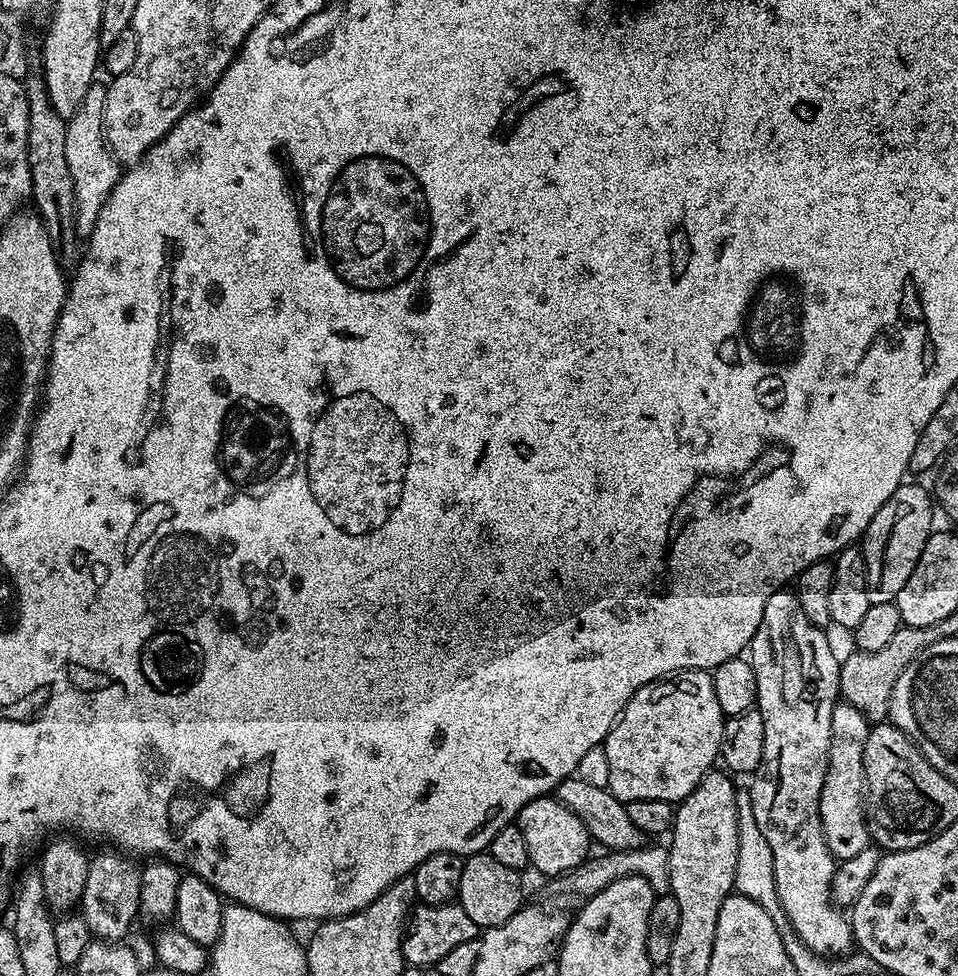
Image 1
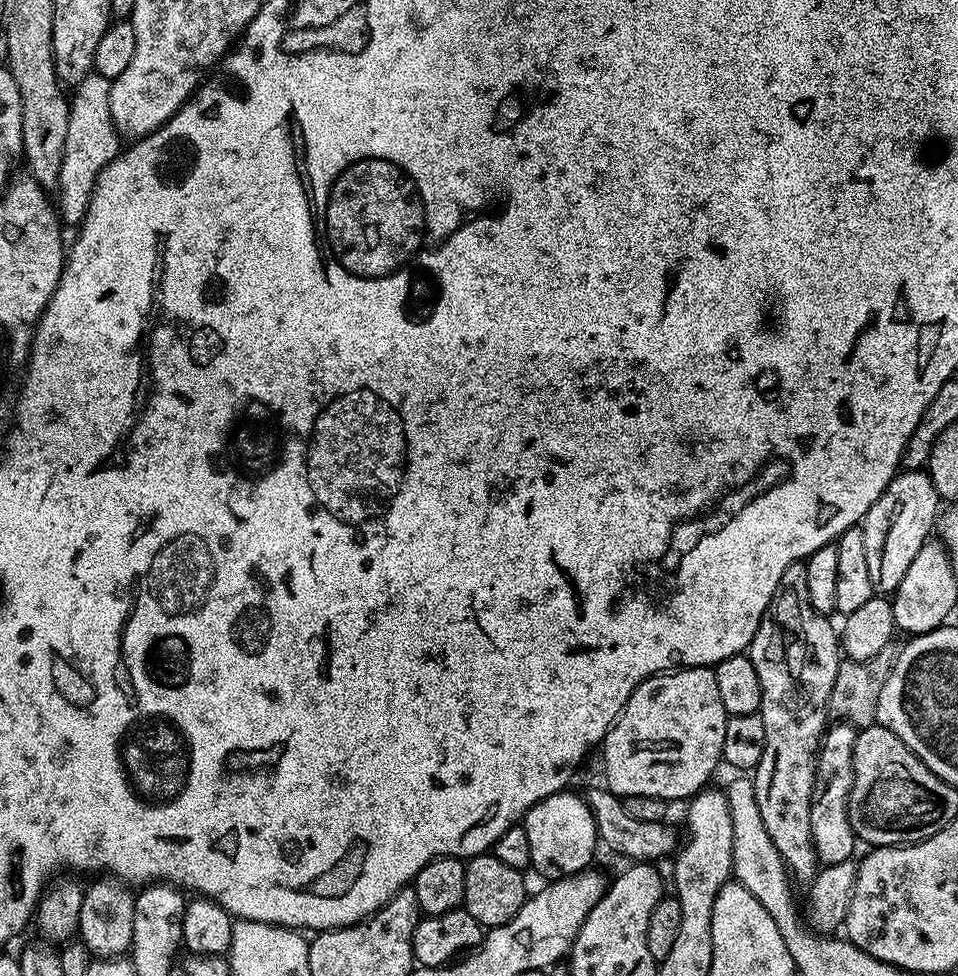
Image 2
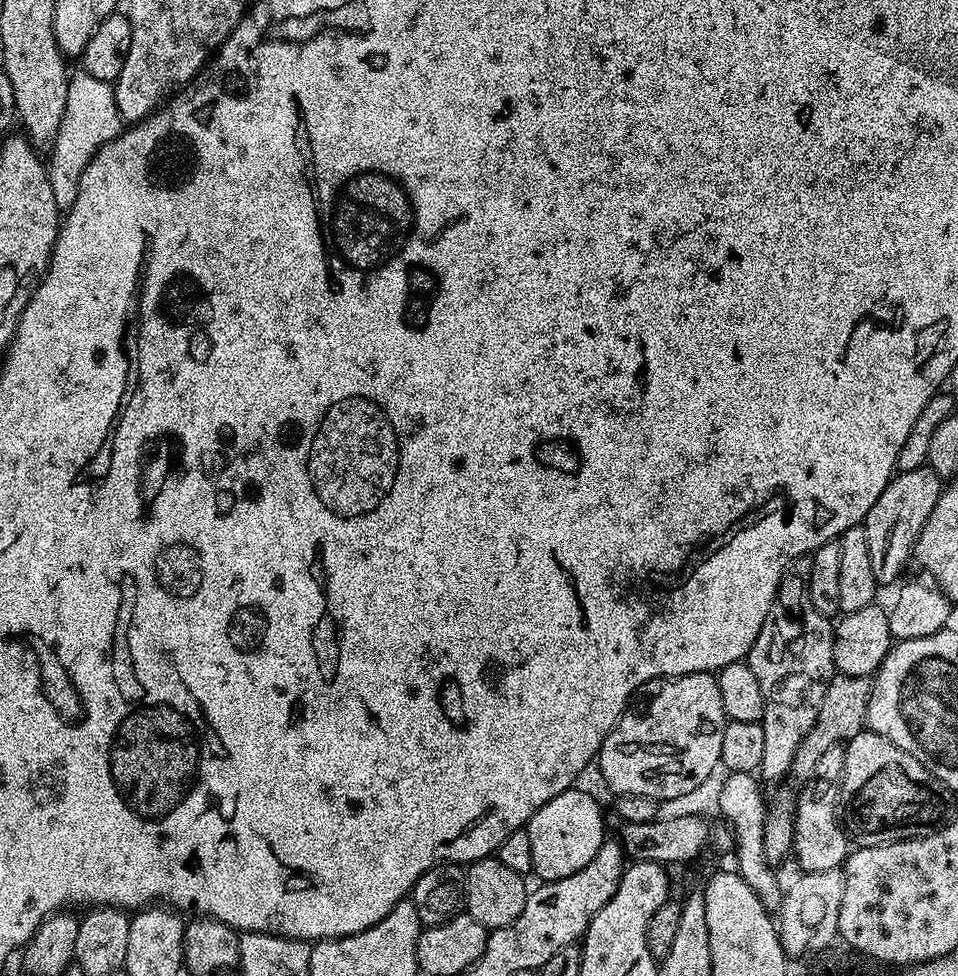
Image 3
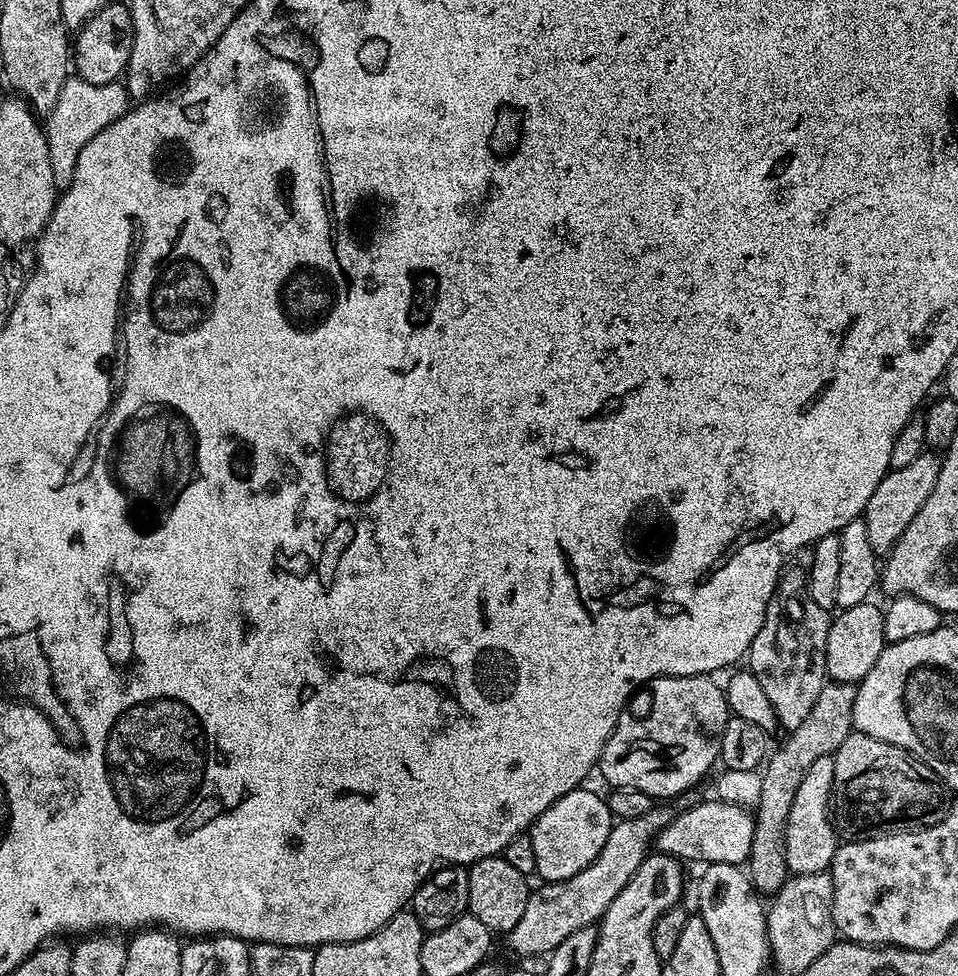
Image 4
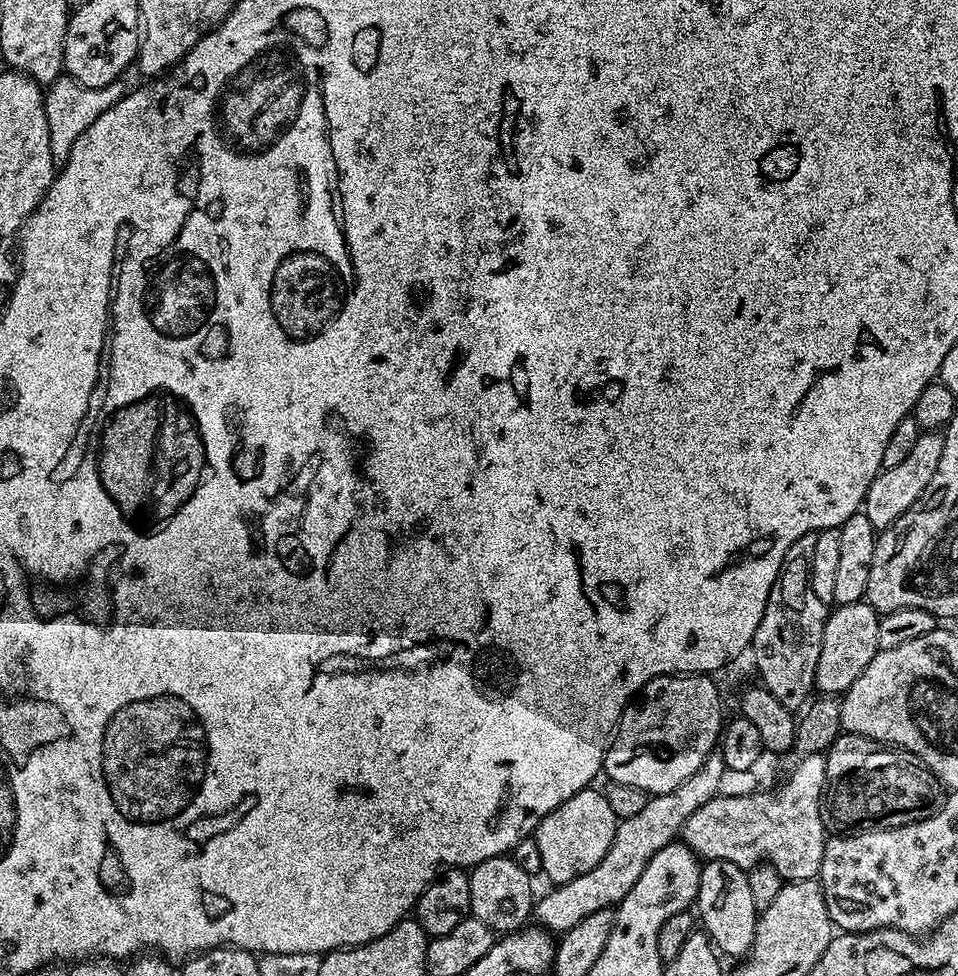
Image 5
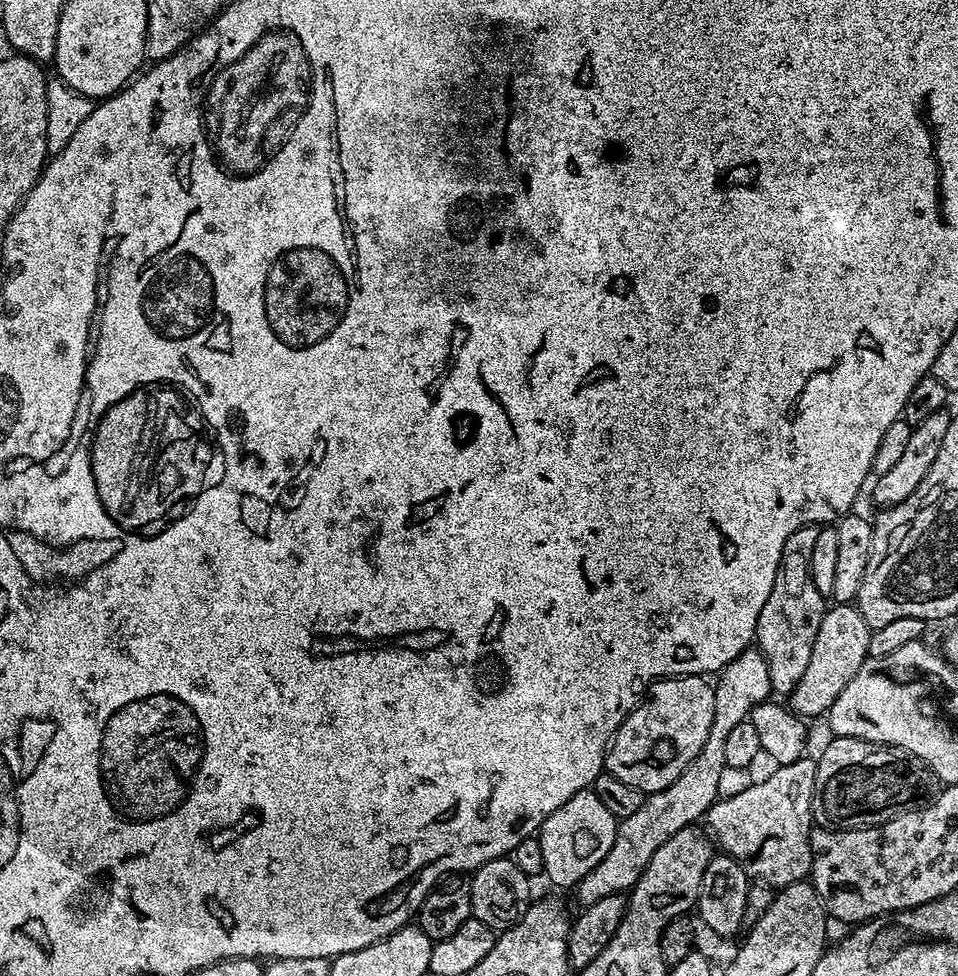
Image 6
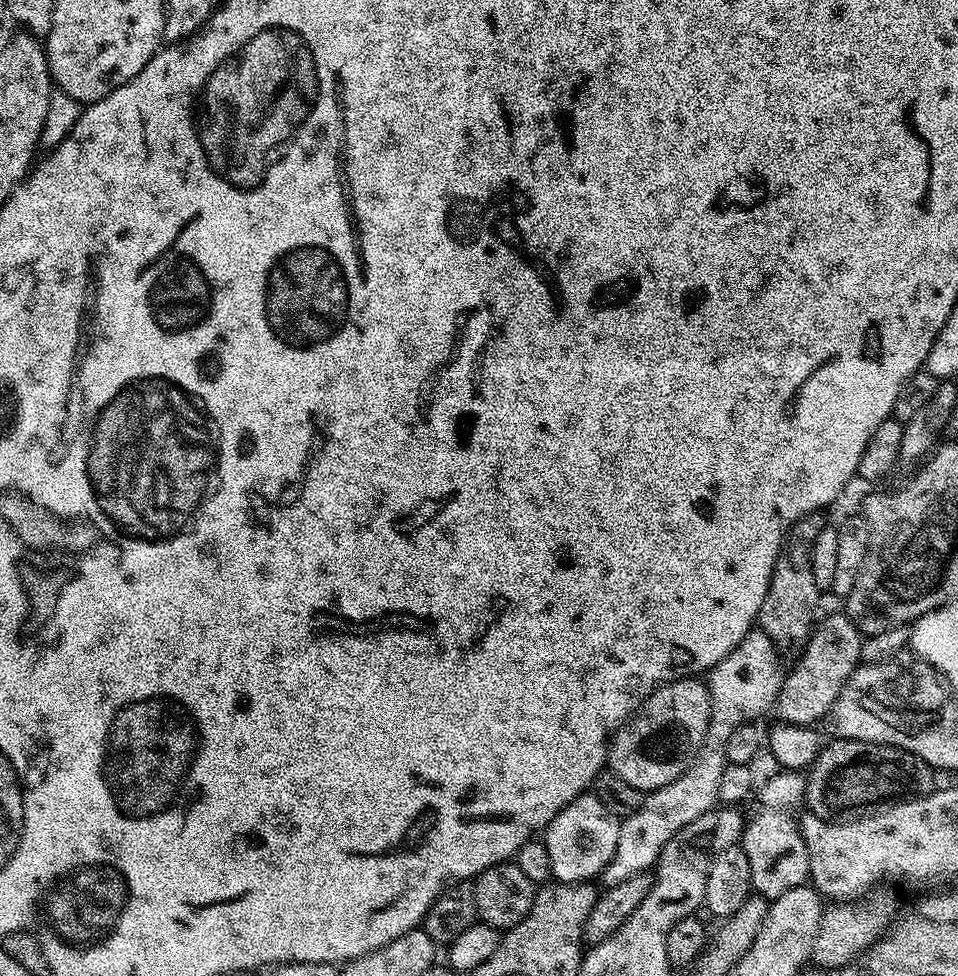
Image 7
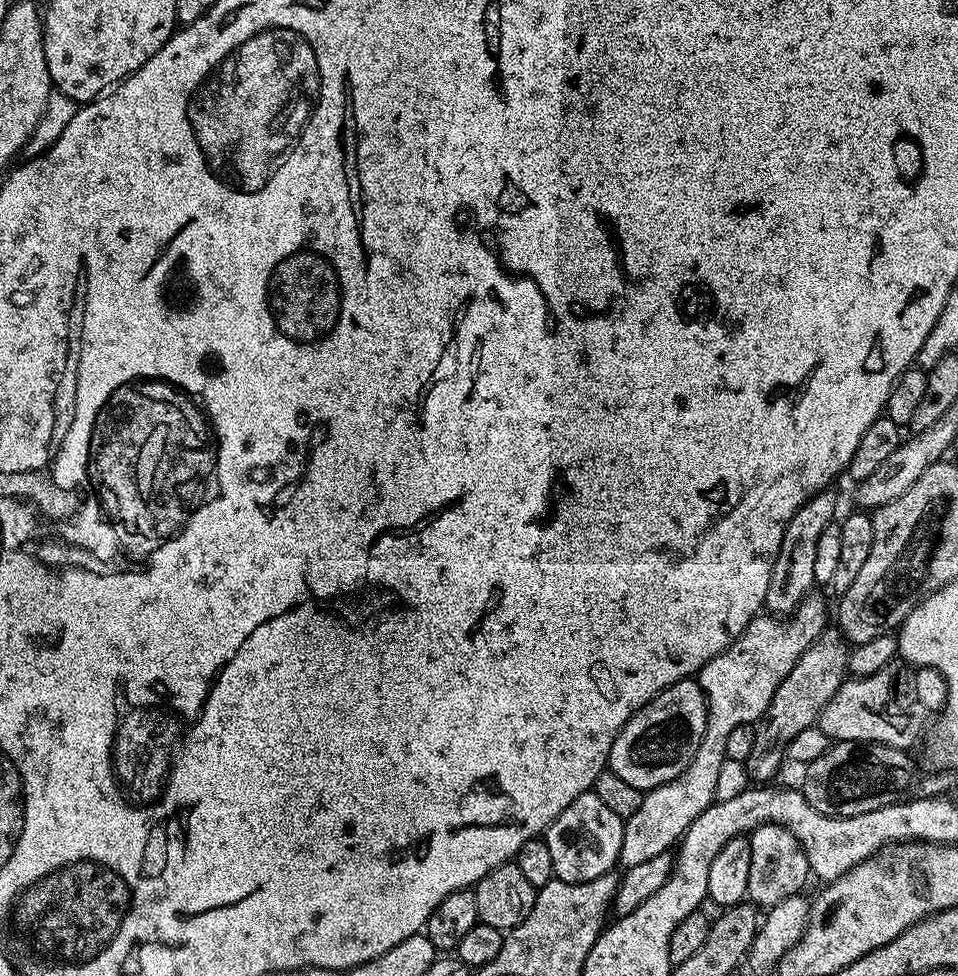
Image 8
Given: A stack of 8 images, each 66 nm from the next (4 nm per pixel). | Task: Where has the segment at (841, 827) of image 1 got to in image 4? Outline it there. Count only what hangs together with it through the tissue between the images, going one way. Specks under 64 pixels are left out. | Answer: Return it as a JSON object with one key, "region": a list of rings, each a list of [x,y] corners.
{"region":[[[834,755],[823,756],[810,766],[809,776],[802,778],[798,794],[790,806],[790,814],[784,830],[784,857],[789,873],[818,874],[828,872],[838,847],[838,833],[830,819],[830,780],[834,774]]]}

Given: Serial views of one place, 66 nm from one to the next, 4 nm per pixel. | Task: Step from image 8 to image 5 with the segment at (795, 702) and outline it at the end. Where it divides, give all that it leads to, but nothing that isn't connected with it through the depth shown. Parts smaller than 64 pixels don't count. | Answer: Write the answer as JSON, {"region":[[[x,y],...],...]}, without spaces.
{"region":[[[867,602],[858,604],[841,604],[828,613],[828,621],[822,630],[822,650],[818,653],[818,670],[816,671],[815,691],[820,694],[843,694],[848,687],[866,670],[878,651],[878,622],[880,616]]]}

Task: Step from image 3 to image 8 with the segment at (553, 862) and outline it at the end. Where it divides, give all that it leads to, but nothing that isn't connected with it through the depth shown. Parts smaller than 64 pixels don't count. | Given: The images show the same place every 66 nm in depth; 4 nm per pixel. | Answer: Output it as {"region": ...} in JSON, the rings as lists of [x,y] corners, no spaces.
{"region":[[[594,790],[583,792],[578,798],[574,798],[574,802],[570,802],[570,806],[566,806],[566,810],[562,810],[558,818],[554,818],[554,822],[542,836],[550,846],[556,879],[562,882],[590,882],[590,878],[598,878],[602,874],[613,871],[620,859],[624,822],[621,816],[614,814],[614,810],[608,809],[602,803],[602,798],[598,798]]]}

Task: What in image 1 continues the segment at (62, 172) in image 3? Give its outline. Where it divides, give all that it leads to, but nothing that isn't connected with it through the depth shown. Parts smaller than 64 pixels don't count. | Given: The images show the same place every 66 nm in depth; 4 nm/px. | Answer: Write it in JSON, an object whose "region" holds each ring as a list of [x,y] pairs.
{"region":[[[93,82],[90,90],[86,90],[82,106],[67,121],[66,163],[70,165],[70,178],[73,182],[76,203],[76,234],[80,238],[91,236],[109,192],[114,190],[117,180],[122,175],[121,165],[113,156],[104,138],[105,91],[103,83],[100,85],[100,82]]]}

